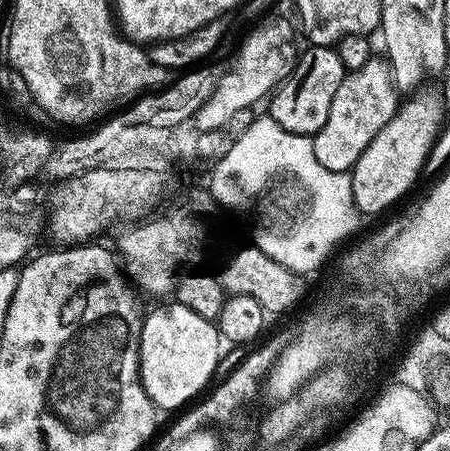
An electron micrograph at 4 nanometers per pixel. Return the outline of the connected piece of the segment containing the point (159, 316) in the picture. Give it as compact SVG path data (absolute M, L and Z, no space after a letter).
M176 301L165 303L144 316L141 325L141 384L151 401L162 412L189 403L209 383L221 359L223 340L214 320L204 319Z

